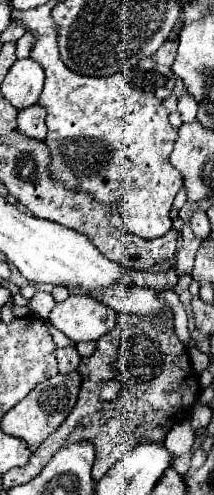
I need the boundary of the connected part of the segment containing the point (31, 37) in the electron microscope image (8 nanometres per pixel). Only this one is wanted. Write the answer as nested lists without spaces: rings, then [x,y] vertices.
[[[26,33],[22,39],[18,39],[18,41],[16,41],[16,45],[18,45],[16,57],[18,57],[18,59],[20,59],[20,57],[28,57],[30,51],[32,51],[32,47],[34,47],[34,43],[36,43],[36,35],[34,35],[34,33]]]

